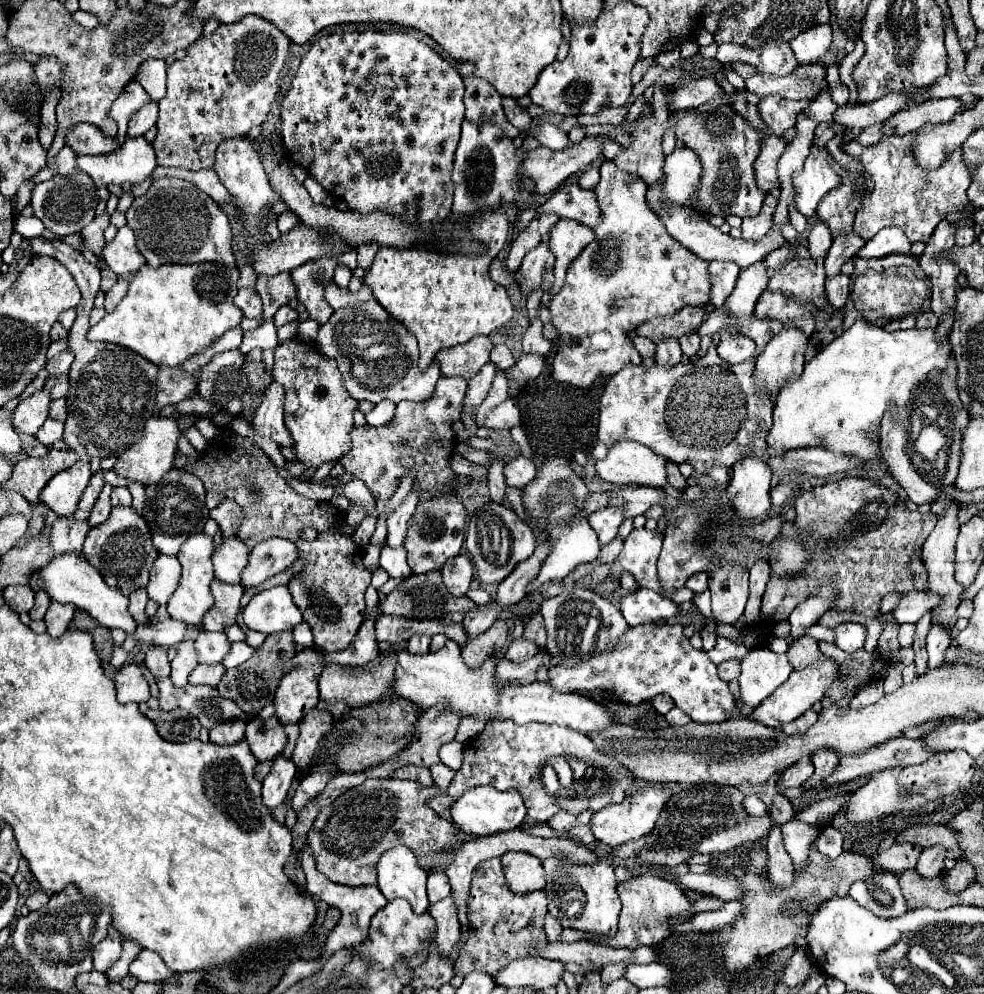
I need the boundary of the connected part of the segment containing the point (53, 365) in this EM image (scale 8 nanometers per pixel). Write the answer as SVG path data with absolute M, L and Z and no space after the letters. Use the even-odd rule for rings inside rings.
M63 350L61 354L57 354L53 360L47 360L47 372L49 372L49 376L59 376L59 374L65 374L67 370L69 370L69 366L71 366L71 362L73 362L73 352L69 352L69 350Z

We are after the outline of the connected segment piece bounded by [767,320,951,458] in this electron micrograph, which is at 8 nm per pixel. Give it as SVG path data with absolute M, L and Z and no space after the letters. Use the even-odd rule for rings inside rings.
M857 320L809 360L799 378L781 388L767 442L777 452L823 446L833 452L871 458L879 448L879 440L871 432L881 424L889 402L893 400L897 408L903 408L911 400L911 390L931 370L945 370L949 354L951 346L935 340L935 328L885 332L871 322Z

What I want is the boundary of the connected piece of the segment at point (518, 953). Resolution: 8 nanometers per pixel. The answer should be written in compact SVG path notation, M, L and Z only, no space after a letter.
M499 858L483 860L475 868L471 880L471 894L467 902L467 916L471 928L467 942L459 950L457 974L465 976L471 970L485 970L487 974L495 974L515 958L533 956L533 952L529 952L529 944L547 944L543 930L545 914L547 900L543 890L529 894L513 894L505 884L501 860Z

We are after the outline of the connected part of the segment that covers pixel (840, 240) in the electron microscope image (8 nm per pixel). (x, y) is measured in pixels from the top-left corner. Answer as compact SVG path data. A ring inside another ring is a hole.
M855 230L843 232L841 236L837 236L829 248L827 258L825 258L827 276L839 274L841 266L857 256L857 252L861 250L861 244L865 244L865 240L861 240L861 236Z

